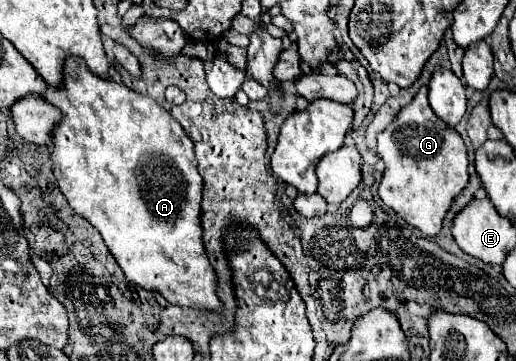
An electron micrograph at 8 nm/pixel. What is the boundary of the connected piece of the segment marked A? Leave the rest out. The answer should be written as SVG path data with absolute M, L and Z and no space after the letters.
M68 57L66 63L64 63L64 85L62 87L50 87L42 93L42 99L50 105L54 105L56 109L60 109L62 113L62 119L58 121L58 125L54 127L52 131L52 153L50 153L50 159L52 159L52 173L54 177L58 179L58 187L60 191L64 193L64 197L68 199L68 205L74 209L74 211L80 211L80 215L92 223L104 243L108 245L110 253L114 255L118 265L121 267L126 279L134 285L140 285L144 289L150 289L150 291L158 291L166 301L174 303L174 305L180 305L180 307L200 307L200 309L206 309L206 311L222 311L222 303L216 295L216 273L206 257L206 251L204 251L204 243L202 243L202 227L200 227L200 203L202 203L202 177L198 175L198 169L196 169L196 157L194 157L194 143L190 141L190 137L186 135L186 131L182 129L182 125L178 125L178 121L172 119L172 115L162 109L156 101L152 101L150 97L146 95L140 95L132 89L128 89L126 85L122 83L116 83L112 79L102 79L98 77L96 73L92 73L86 65L84 65L84 59L78 59L78 57Z

